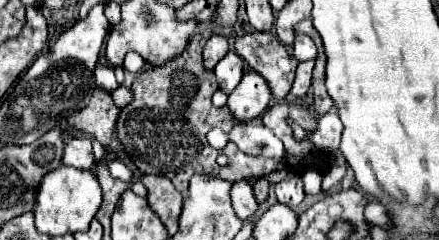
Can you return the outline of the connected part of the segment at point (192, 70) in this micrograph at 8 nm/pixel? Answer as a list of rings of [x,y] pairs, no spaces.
[[[203,29],[201,33],[195,33],[179,57],[173,57],[161,67],[143,69],[135,77],[137,83],[131,85],[135,101],[123,107],[117,119],[119,141],[125,145],[125,151],[131,155],[137,169],[143,175],[167,175],[181,195],[187,193],[189,179],[195,173],[213,175],[235,183],[249,175],[269,175],[271,171],[285,167],[283,159],[247,155],[231,141],[225,145],[229,167],[219,167],[215,163],[217,151],[207,143],[207,133],[213,127],[219,127],[229,133],[237,119],[231,117],[227,107],[217,109],[211,103],[211,95],[217,91],[217,81],[211,71],[205,71],[201,51],[205,41],[213,33],[213,29]]]

